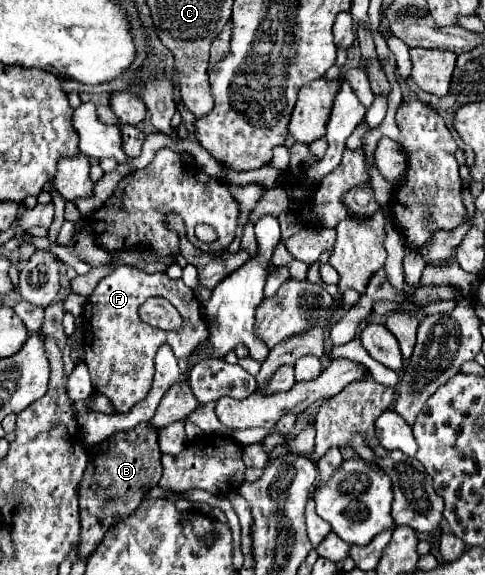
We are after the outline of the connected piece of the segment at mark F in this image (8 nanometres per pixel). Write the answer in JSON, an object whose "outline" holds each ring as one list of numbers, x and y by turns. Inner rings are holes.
{"outline":[[125,264,99,280,93,294,85,302,83,322,85,364,91,372,95,394,107,396,115,412,129,412,149,394,159,346,169,344,175,356,180,358,190,354,209,334,201,314,201,304,195,298,195,292,187,288,183,280,171,280,167,274,145,274,143,270],[151,296,161,296,179,310,183,318,179,330,159,330,139,318,141,304]]}

